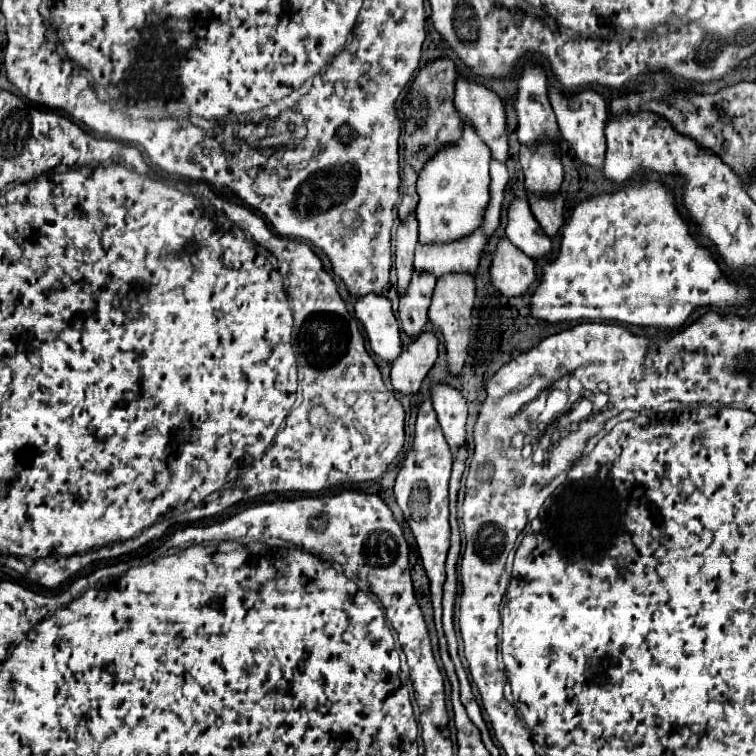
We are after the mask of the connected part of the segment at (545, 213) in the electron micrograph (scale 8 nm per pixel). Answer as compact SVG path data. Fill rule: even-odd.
M562 195L556 197L540 197L530 201L530 209L536 217L536 221L542 225L544 233L548 233L550 239L554 239L564 225L564 199Z

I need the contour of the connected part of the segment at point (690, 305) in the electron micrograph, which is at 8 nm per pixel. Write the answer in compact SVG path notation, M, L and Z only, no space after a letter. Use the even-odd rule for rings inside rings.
M659 181L627 183L612 195L582 201L562 227L560 253L544 265L542 283L530 299L532 315L550 323L558 321L622 321L630 325L652 325L662 329L682 327L688 315L700 305L748 305L752 291L746 283L730 283L712 257L698 245L688 231L686 221L674 209L672 193Z

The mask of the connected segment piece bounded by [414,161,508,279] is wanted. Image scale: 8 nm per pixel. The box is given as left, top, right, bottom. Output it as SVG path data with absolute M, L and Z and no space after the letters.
M492 161L490 163L490 177L492 177L492 183L490 183L490 203L488 203L488 211L484 213L484 223L480 229L476 229L472 235L460 239L460 241L454 241L454 243L448 243L448 245L432 245L432 247L424 247L418 243L416 247L416 261L414 261L414 267L416 267L416 273L432 273L436 279L438 277L444 277L448 273L470 273L474 275L478 271L478 263L480 263L480 255L488 243L488 239L496 233L496 229L500 227L500 211L502 211L502 203L504 203L504 189L508 185L508 171L506 171L506 165L504 163L498 163L498 161Z

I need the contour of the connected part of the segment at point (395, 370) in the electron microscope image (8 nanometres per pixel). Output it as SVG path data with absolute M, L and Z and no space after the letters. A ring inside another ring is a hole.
M422 333L408 347L402 349L400 357L392 363L392 387L400 395L416 395L428 371L438 357L438 339L434 333Z

